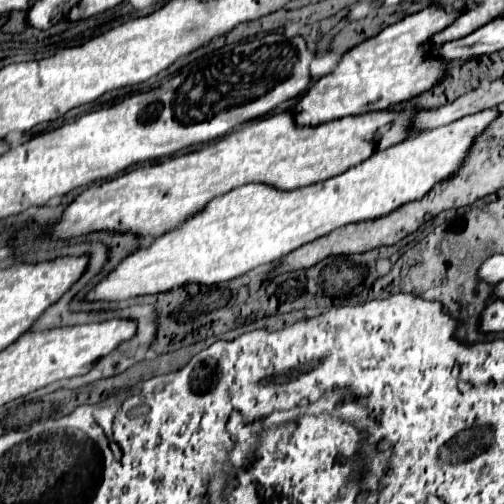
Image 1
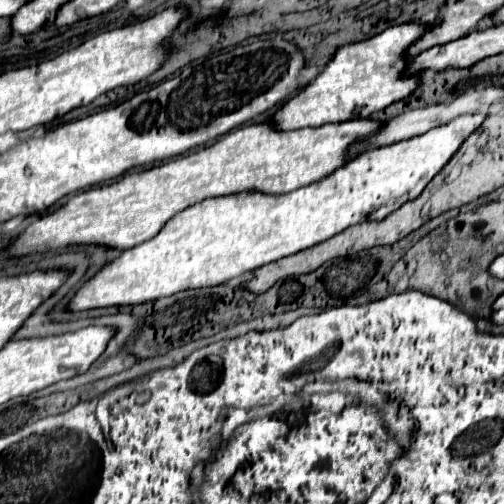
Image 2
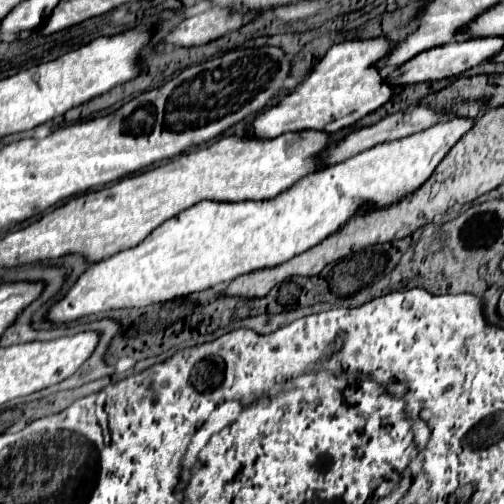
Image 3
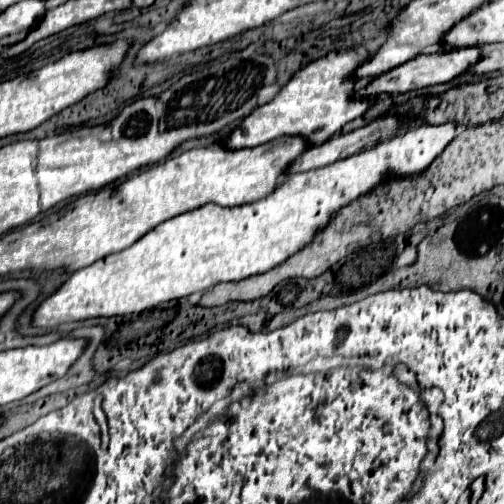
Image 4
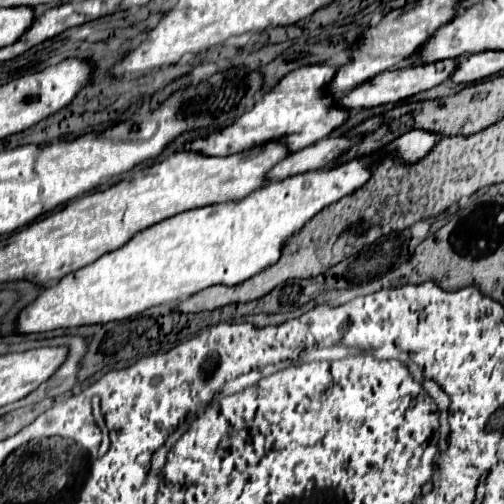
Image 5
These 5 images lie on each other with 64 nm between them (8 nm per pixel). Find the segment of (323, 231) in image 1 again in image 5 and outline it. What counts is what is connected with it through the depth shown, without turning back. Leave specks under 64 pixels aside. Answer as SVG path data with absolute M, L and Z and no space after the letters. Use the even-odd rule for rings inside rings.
M412 130L404 136L400 136L398 140L394 140L388 148L386 154L394 154L400 160L420 160L422 156L426 156L432 146L436 144L436 136L430 132L422 132L422 130ZM382 154L374 158L356 158L346 164L340 164L336 168L324 168L314 170L306 174L298 174L286 180L270 182L266 188L260 188L260 192L252 192L252 196L244 200L232 200L228 204L210 204L194 210L180 212L176 216L170 216L168 220L162 220L154 224L152 228L144 228L128 240L122 248L116 248L114 252L106 252L92 264L66 274L58 284L48 286L34 302L30 302L16 318L14 332L16 334L40 334L50 332L58 328L78 328L78 326L92 326L92 324L106 324L112 320L124 320L128 316L140 314L146 308L164 304L164 302L176 302L182 298L188 298L204 288L210 286L236 286L256 272L262 272L270 264L274 264L280 258L282 246L286 240L296 234L314 214L318 214L328 204L338 202L340 198L352 194L362 184L368 182L372 176L372 162L378 160Z

